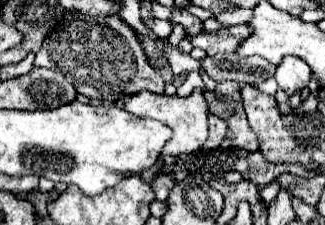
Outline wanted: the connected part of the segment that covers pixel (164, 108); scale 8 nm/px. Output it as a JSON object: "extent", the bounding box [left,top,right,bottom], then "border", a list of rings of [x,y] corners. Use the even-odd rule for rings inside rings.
{"extent":[124,90,208,156],"border":[[[194,90],[186,98],[180,98],[178,94],[156,96],[154,92],[138,92],[136,96],[124,96],[124,110],[128,110],[130,114],[136,114],[136,116],[154,118],[162,124],[168,124],[168,128],[172,128],[172,140],[168,140],[168,144],[164,144],[164,152],[160,156],[190,154],[194,150],[200,150],[208,138],[208,104],[202,96],[202,90]]]}

